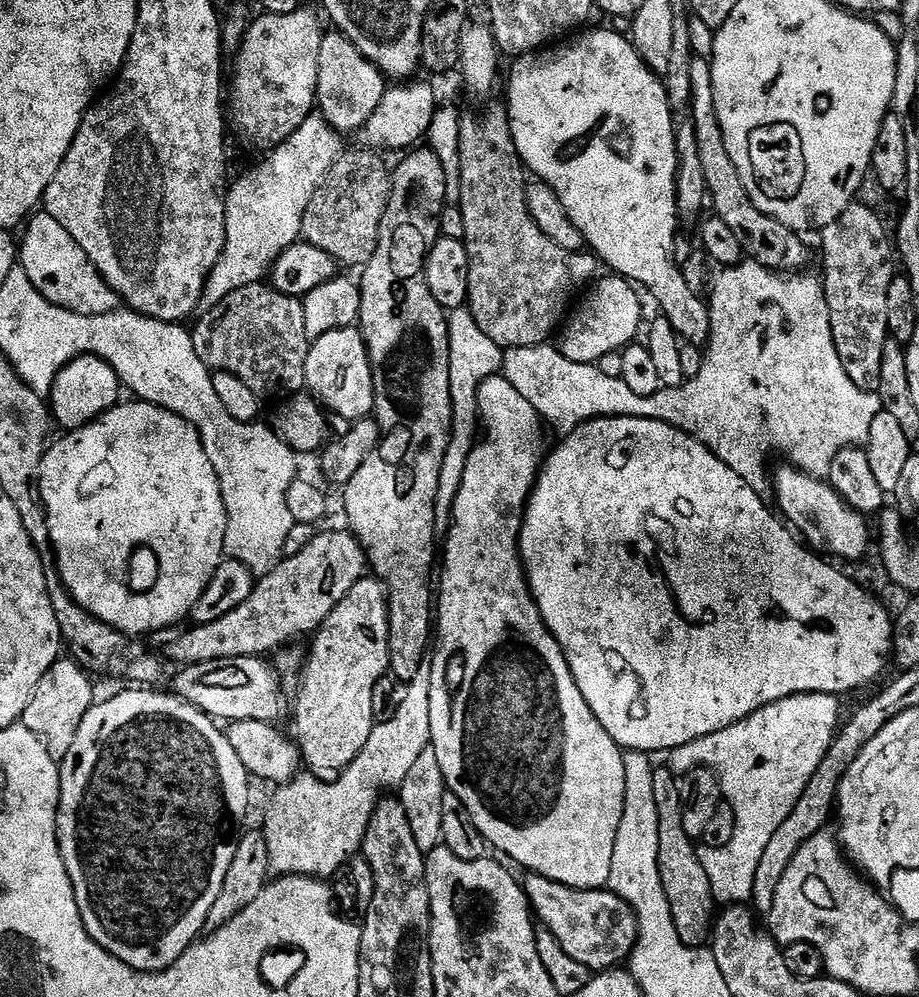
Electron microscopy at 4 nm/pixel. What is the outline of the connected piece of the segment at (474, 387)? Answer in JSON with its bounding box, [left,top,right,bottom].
[434,307,505,533]

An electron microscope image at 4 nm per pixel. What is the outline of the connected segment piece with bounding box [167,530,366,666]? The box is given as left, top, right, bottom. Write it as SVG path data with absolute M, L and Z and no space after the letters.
M317 531L306 550L284 556L256 580L250 598L238 610L230 610L218 622L189 627L189 632L170 641L167 659L177 666L187 666L243 656L267 657L296 642L299 636L311 637L326 622L334 606L365 576L364 548L351 532Z

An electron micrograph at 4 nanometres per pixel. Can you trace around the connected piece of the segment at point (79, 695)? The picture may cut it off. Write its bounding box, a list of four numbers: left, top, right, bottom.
[22,658,94,762]

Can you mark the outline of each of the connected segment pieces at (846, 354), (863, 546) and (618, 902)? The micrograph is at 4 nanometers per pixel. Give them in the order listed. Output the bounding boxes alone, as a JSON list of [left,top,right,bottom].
[[819,202,898,393],[774,466,868,560],[522,874,640,974]]

